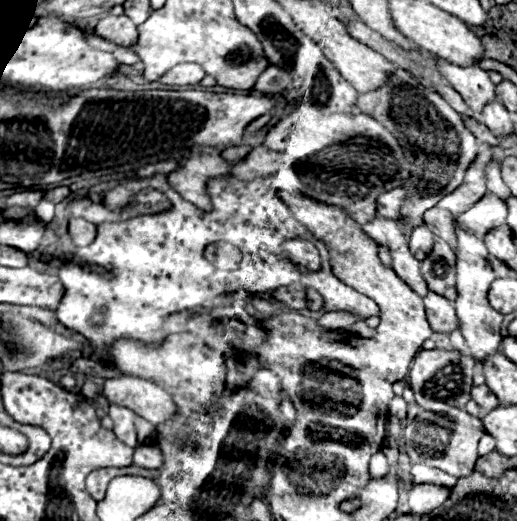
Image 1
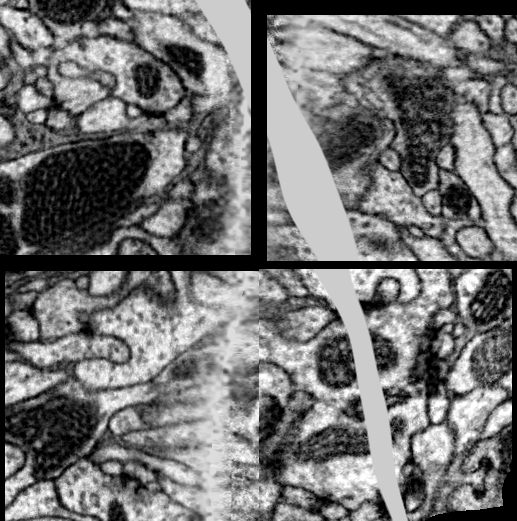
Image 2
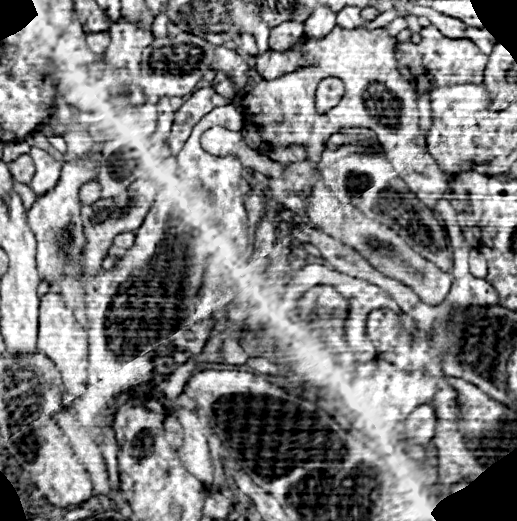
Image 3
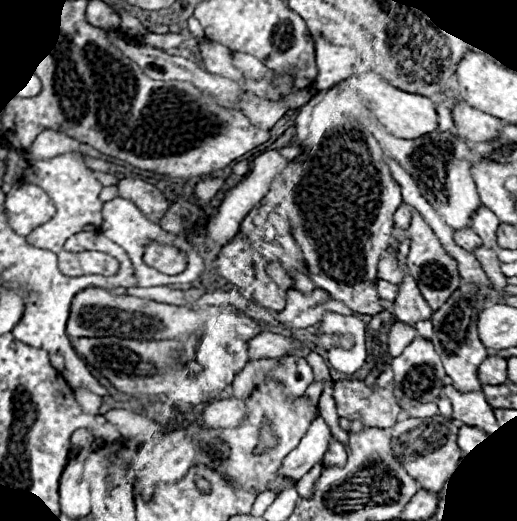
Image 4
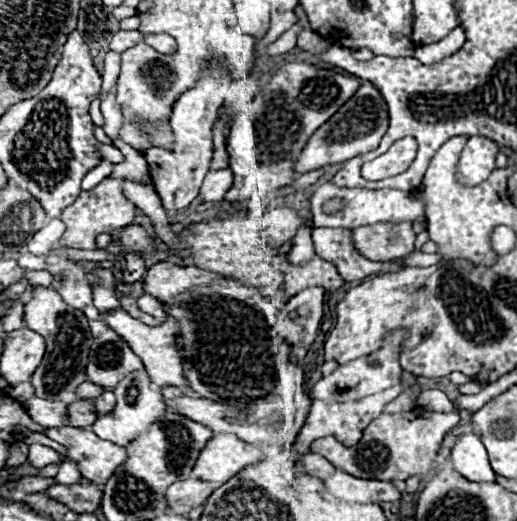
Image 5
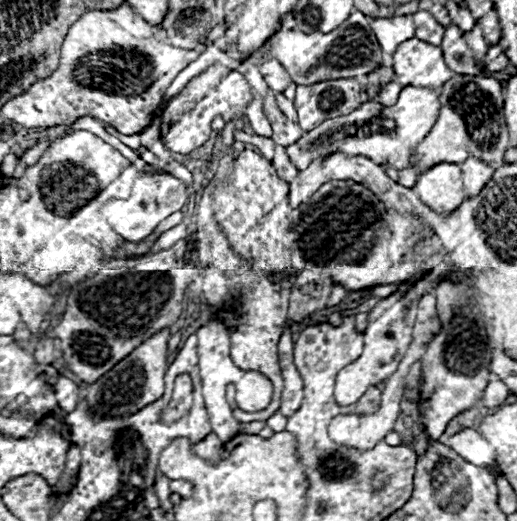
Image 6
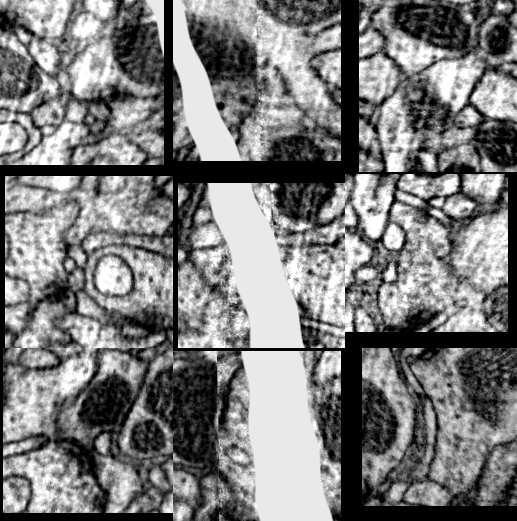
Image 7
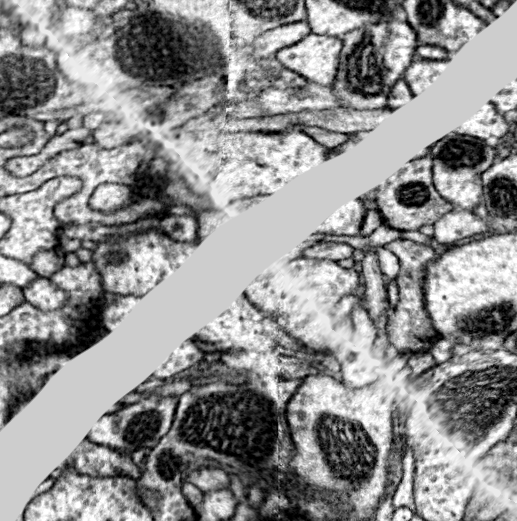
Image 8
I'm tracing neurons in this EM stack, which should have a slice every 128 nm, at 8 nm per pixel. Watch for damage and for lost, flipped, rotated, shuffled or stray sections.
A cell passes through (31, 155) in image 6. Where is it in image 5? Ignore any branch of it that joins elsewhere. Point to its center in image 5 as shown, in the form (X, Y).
(112, 60)

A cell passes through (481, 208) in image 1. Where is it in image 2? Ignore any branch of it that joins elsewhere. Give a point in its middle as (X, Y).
(502, 133)

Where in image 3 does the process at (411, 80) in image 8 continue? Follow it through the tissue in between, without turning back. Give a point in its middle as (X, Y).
(19, 310)

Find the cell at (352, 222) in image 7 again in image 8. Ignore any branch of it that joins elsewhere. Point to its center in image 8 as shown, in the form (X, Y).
(327, 251)

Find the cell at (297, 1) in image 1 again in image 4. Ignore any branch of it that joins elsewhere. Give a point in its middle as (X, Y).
(402, 115)

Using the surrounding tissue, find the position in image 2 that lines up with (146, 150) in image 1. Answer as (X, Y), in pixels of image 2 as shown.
(93, 201)

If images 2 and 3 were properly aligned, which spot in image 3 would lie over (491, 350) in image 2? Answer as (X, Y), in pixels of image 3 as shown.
(222, 18)

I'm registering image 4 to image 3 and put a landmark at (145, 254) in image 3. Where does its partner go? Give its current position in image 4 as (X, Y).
(370, 216)

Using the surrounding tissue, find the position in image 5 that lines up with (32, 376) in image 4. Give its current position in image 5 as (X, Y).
(373, 33)

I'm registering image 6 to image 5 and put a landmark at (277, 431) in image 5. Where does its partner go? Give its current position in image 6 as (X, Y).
(429, 258)

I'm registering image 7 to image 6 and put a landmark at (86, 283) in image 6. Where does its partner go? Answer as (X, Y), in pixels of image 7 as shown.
(206, 444)

